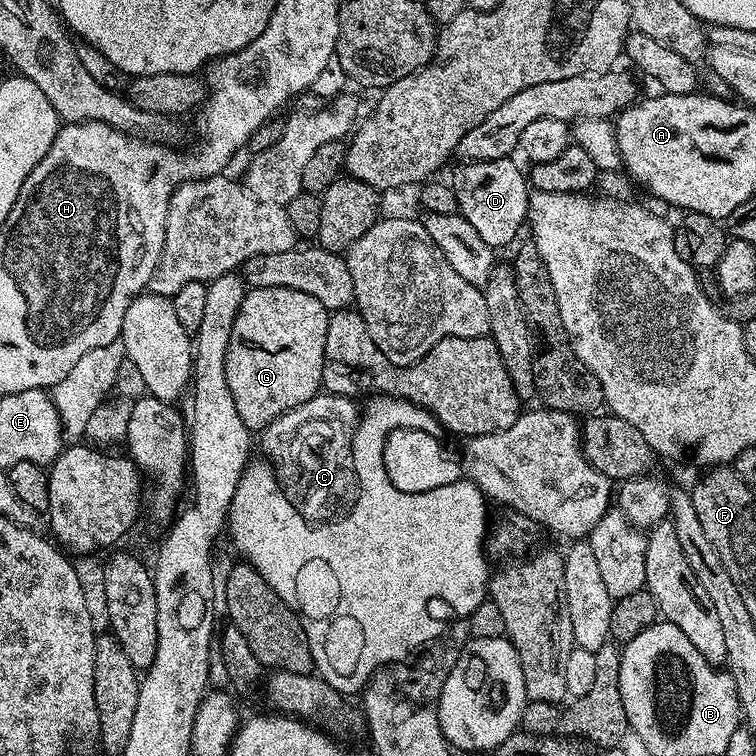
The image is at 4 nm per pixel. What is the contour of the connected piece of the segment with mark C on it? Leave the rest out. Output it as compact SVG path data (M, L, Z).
M321 392L309 402L304 402L302 406L280 415L259 433L259 451L261 448L268 455L265 456L267 463L272 465L280 489L309 523L325 523L335 519L355 499L358 489L356 471L352 464L352 436L360 417L360 408L356 404L357 401L351 397Z

